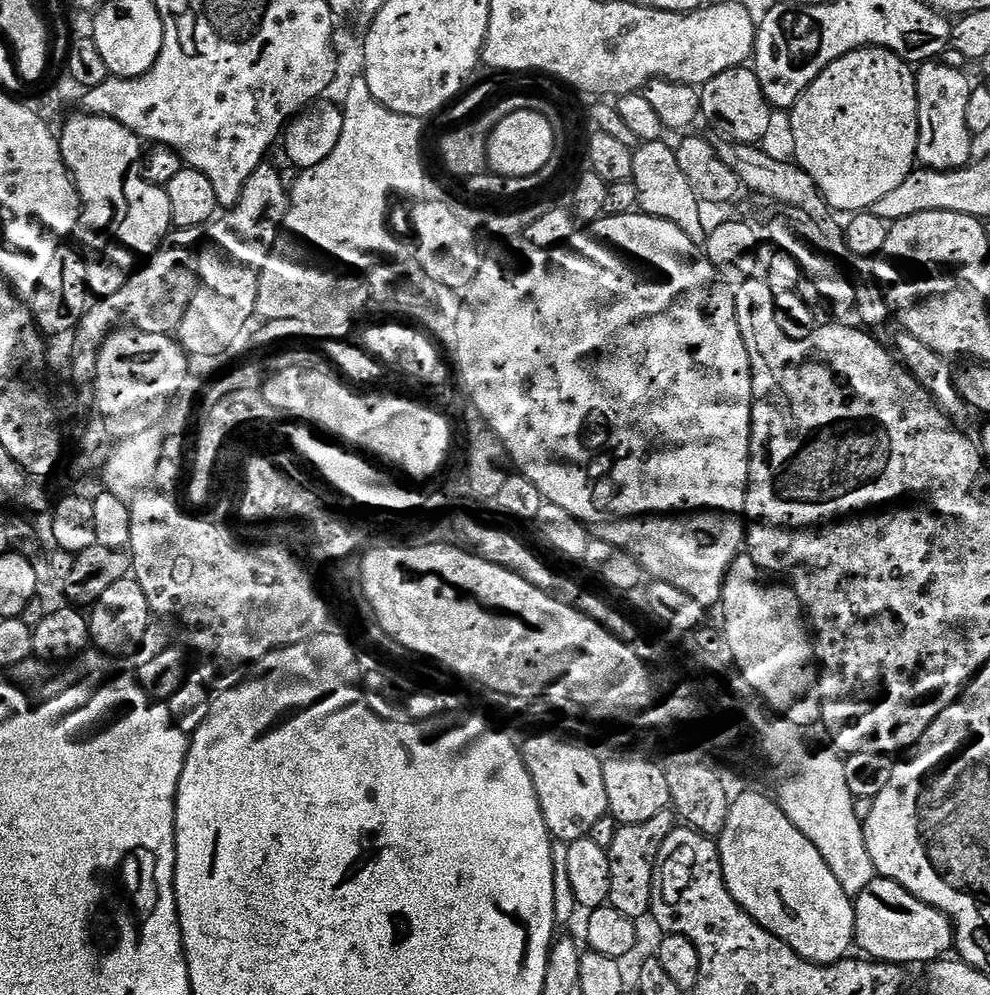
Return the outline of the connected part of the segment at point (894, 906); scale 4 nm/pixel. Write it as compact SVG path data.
M875 878L854 898L854 907L856 909L855 947L861 948L864 951L861 953L873 961L901 966L909 966L908 964L928 966L953 951L954 929L946 913L939 912L934 906L922 903L914 894L898 886L898 882Z

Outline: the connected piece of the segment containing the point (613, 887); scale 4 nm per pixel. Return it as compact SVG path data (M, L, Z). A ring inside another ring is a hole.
M671 811L654 814L650 822L638 822L617 827L614 842L608 847L610 858L610 894L608 904L626 914L626 918L639 921L640 916L648 916L652 906L652 879L654 866L658 862L658 850L662 842L672 833L674 816ZM673 820L673 821L672 821Z

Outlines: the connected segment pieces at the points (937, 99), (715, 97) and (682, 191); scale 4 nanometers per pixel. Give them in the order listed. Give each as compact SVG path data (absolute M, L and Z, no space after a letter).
M925 62L915 69L918 114L916 159L925 168L953 172L973 163L974 137L970 126L966 126L966 110L974 84L968 81L967 74L967 71L951 69L941 62Z
M741 66L738 68L731 68L722 74L718 74L718 78L710 78L710 82L706 82L700 89L700 110L703 119L709 120L714 127L721 133L721 137L729 140L734 140L738 144L754 144L759 145L760 139L767 134L772 128L772 115L774 109L768 103L766 94L762 94L762 86L758 82L755 71L751 67Z
M655 140L649 144L641 143L634 151L634 170L631 180L638 186L638 208L648 216L657 216L674 222L684 233L697 242L708 239L709 229L704 228L704 212L700 195L690 186L682 166L678 166L676 149L664 140Z

